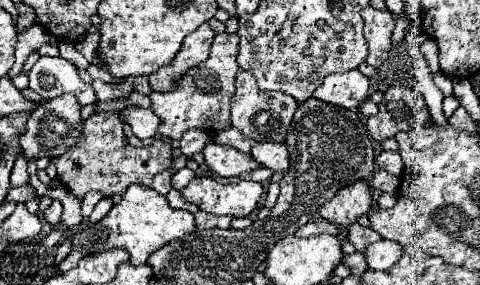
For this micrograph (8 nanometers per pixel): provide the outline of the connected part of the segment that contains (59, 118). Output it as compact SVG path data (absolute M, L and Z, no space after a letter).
M63 94L53 100L43 100L27 120L27 130L19 138L19 146L27 158L41 158L41 156L61 156L69 146L73 146L81 134L83 120L81 120L81 106L77 98L71 94Z

